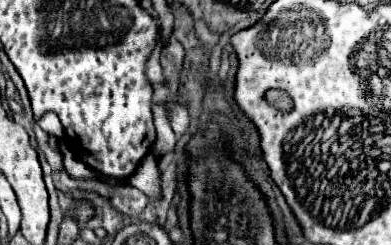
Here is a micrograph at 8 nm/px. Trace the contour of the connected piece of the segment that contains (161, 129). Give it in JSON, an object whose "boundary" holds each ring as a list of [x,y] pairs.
{"boundary":[[[156,102],[152,106],[154,112],[154,126],[156,126],[156,142],[154,142],[154,152],[164,156],[170,152],[176,144],[176,134],[170,128],[170,114],[168,114],[168,102]]]}

